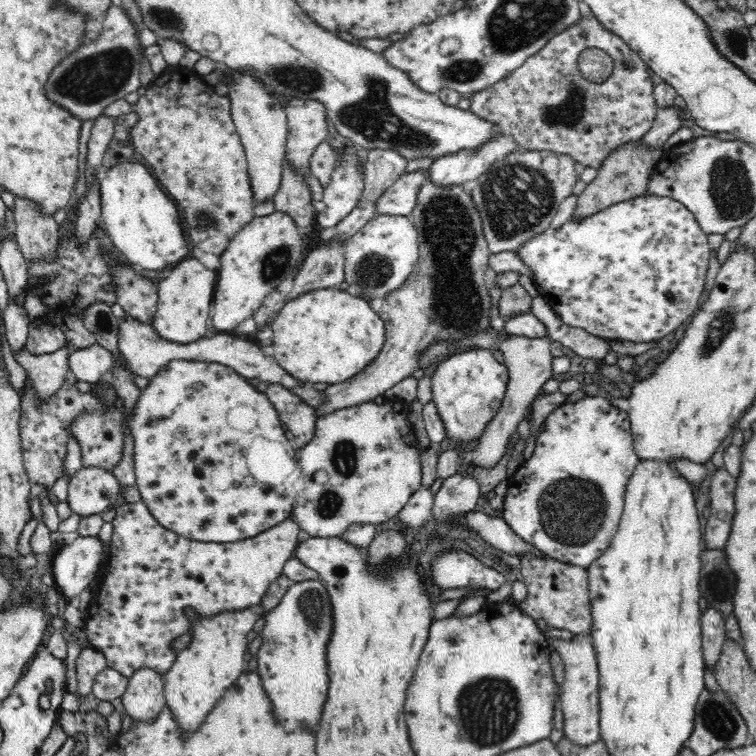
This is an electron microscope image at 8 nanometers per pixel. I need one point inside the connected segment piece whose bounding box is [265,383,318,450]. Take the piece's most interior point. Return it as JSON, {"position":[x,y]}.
{"position":[300,418]}

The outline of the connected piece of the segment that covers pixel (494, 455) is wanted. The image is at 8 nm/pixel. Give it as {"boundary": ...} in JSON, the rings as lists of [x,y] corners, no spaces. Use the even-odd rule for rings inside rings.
{"boundary":[[[491,327],[486,331],[474,334],[474,336],[466,336],[464,340],[458,340],[458,342],[455,342],[455,340],[452,340],[452,342],[434,342],[426,350],[422,350],[422,354],[418,358],[420,368],[429,373],[438,362],[442,362],[444,358],[448,357],[448,354],[452,354],[460,347],[484,348],[490,349],[492,352],[494,348],[497,348],[504,356],[504,365],[508,369],[508,384],[506,384],[502,405],[500,410],[496,412],[496,416],[487,424],[486,430],[481,434],[476,447],[471,451],[459,454],[461,471],[470,472],[471,469],[474,469],[474,466],[492,468],[506,454],[506,446],[508,446],[508,442],[512,441],[510,437],[518,430],[518,424],[528,418],[531,412],[530,406],[539,393],[538,391],[545,382],[554,377],[554,373],[552,373],[553,357],[550,353],[552,340],[549,336],[546,336],[546,338],[528,338],[516,335],[504,337],[500,333]]]}

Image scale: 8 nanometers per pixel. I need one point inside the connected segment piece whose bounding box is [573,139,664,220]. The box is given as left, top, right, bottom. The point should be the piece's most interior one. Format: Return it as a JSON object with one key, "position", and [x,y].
{"position":[625,174]}

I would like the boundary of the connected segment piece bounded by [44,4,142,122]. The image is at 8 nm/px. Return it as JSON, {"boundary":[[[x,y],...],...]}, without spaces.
{"boundary":[[[111,4],[105,12],[103,30],[98,38],[86,40],[76,52],[66,56],[50,74],[44,85],[48,100],[72,113],[76,119],[90,121],[103,114],[106,106],[142,86],[140,70],[142,54],[138,51],[137,33],[126,13]]]}

